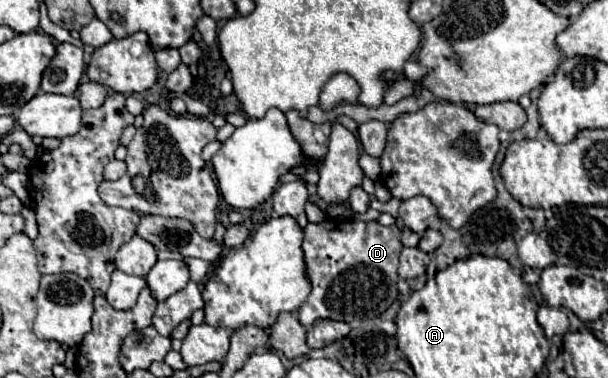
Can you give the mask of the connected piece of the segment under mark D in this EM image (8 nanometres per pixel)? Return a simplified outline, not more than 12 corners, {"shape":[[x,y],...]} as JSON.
{"shape":[[303,229],[299,323],[375,319],[397,299],[401,231]]}

